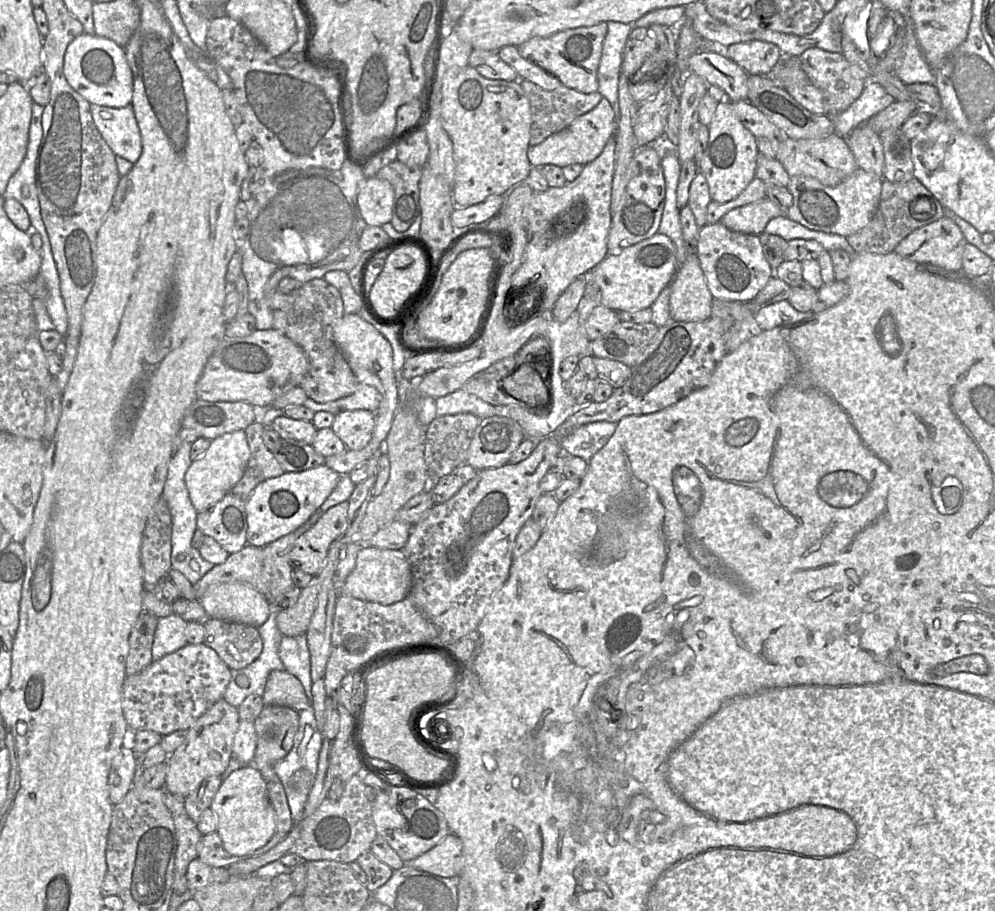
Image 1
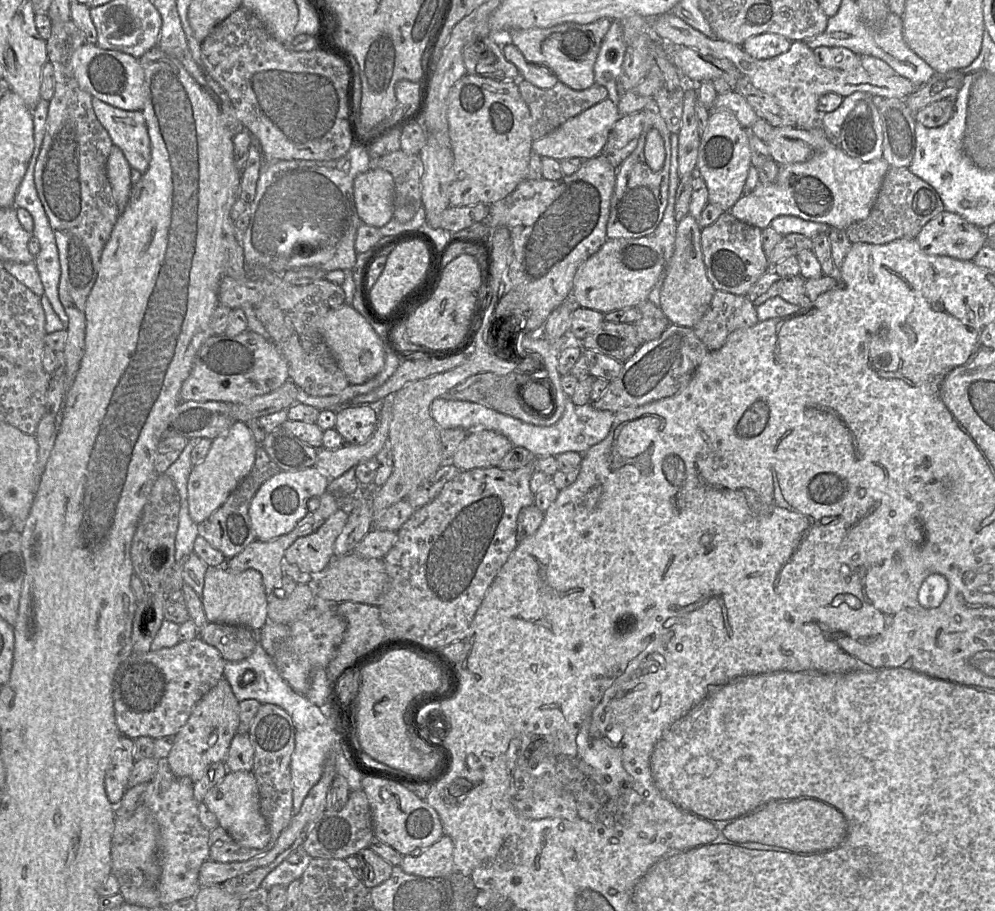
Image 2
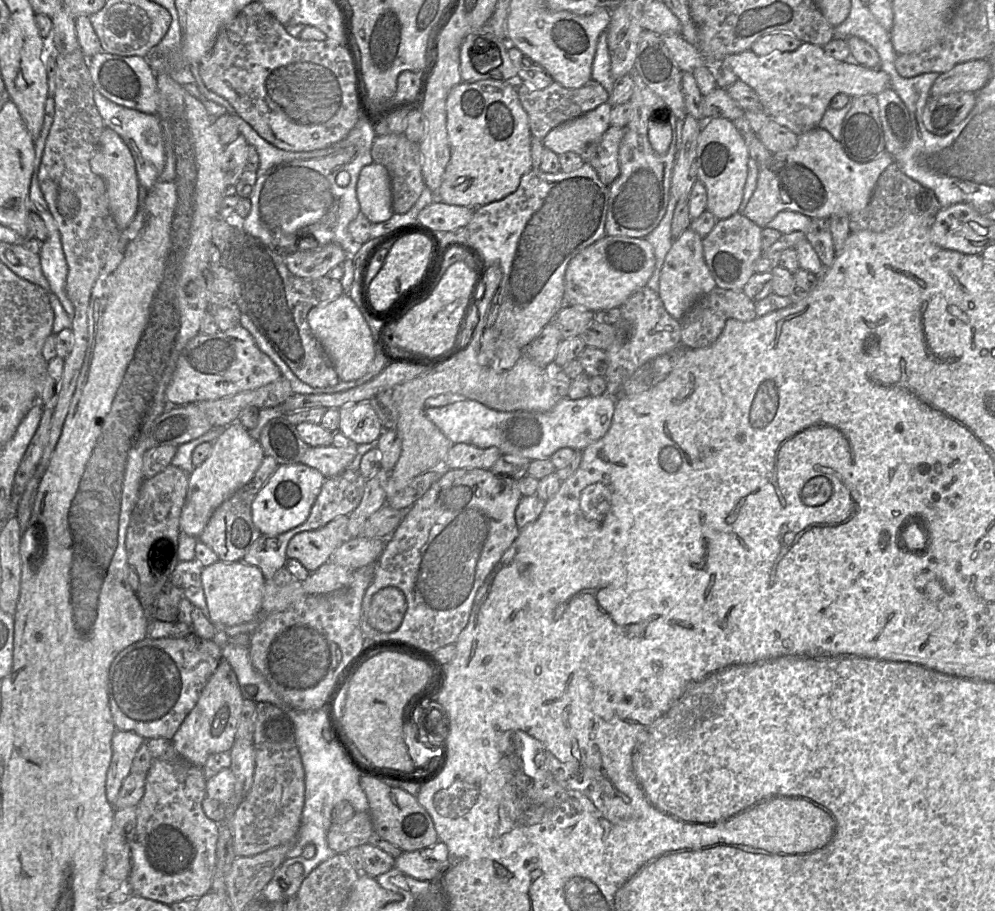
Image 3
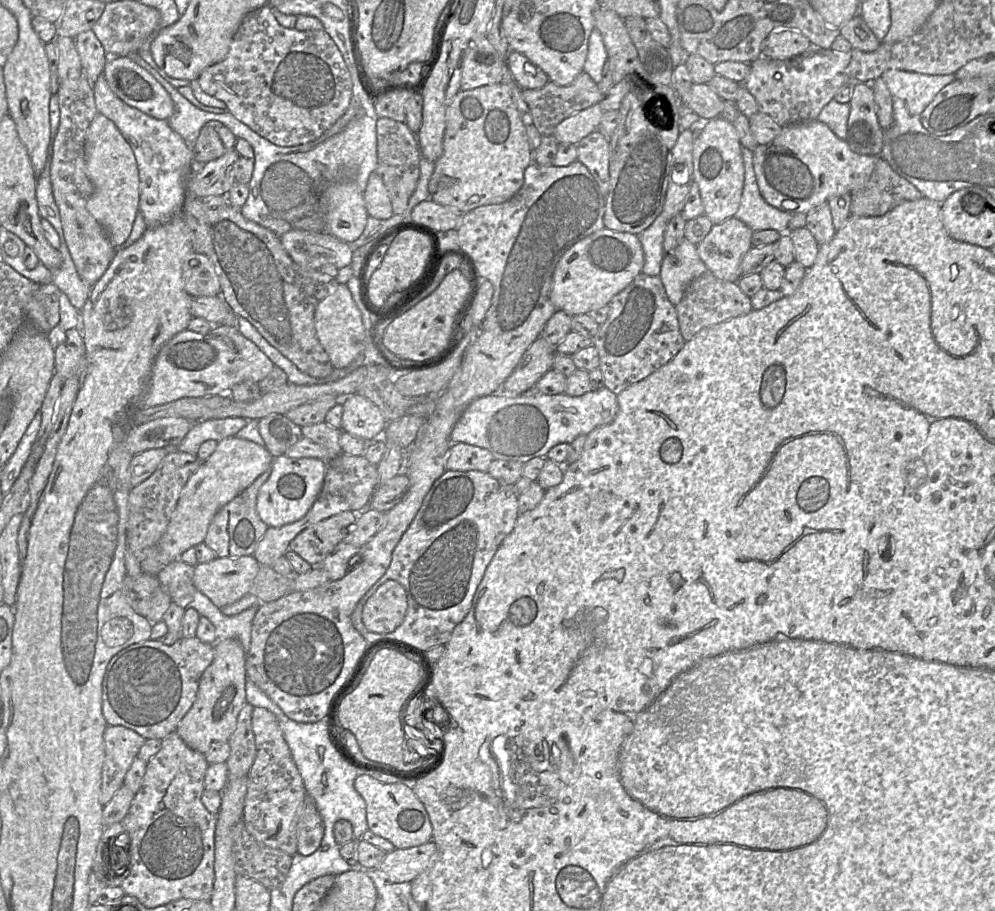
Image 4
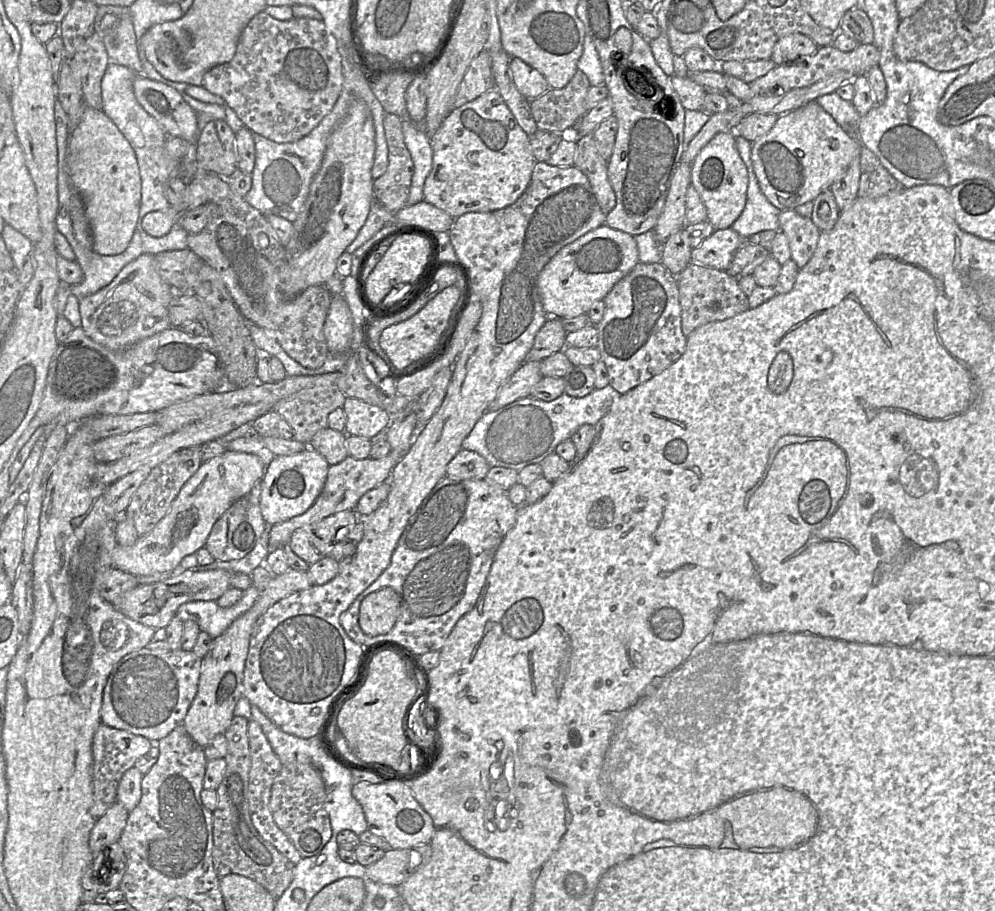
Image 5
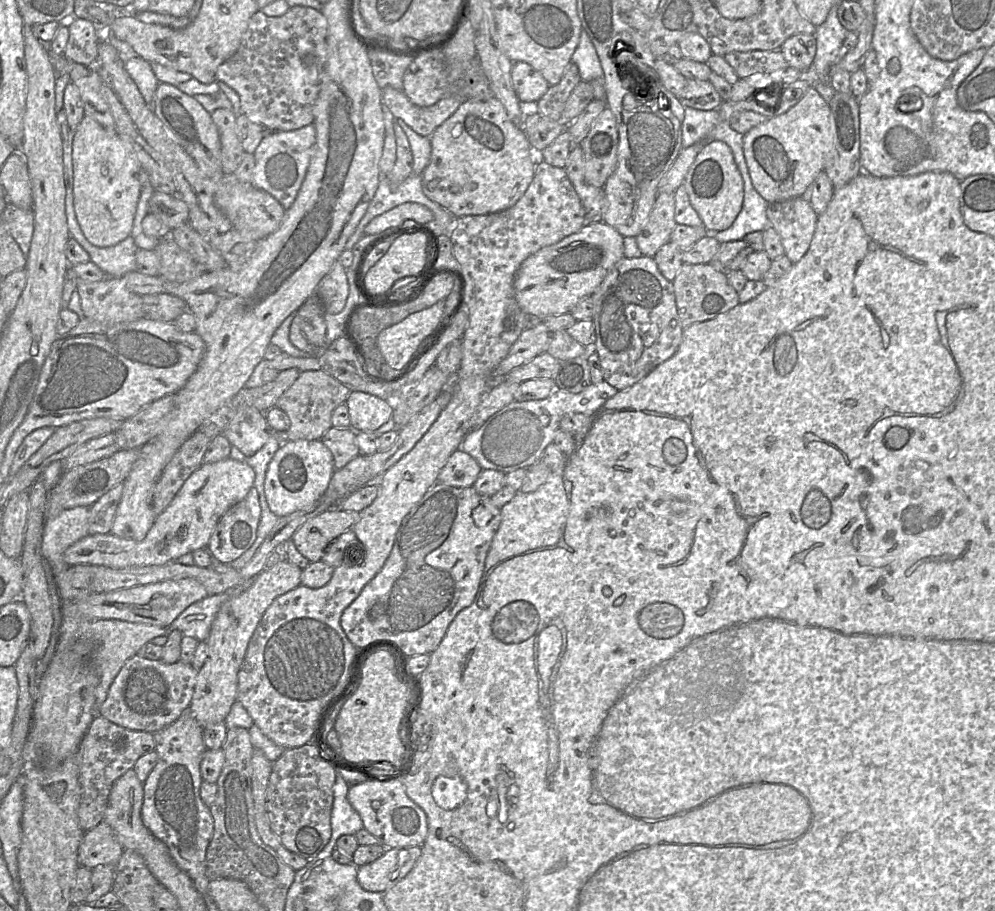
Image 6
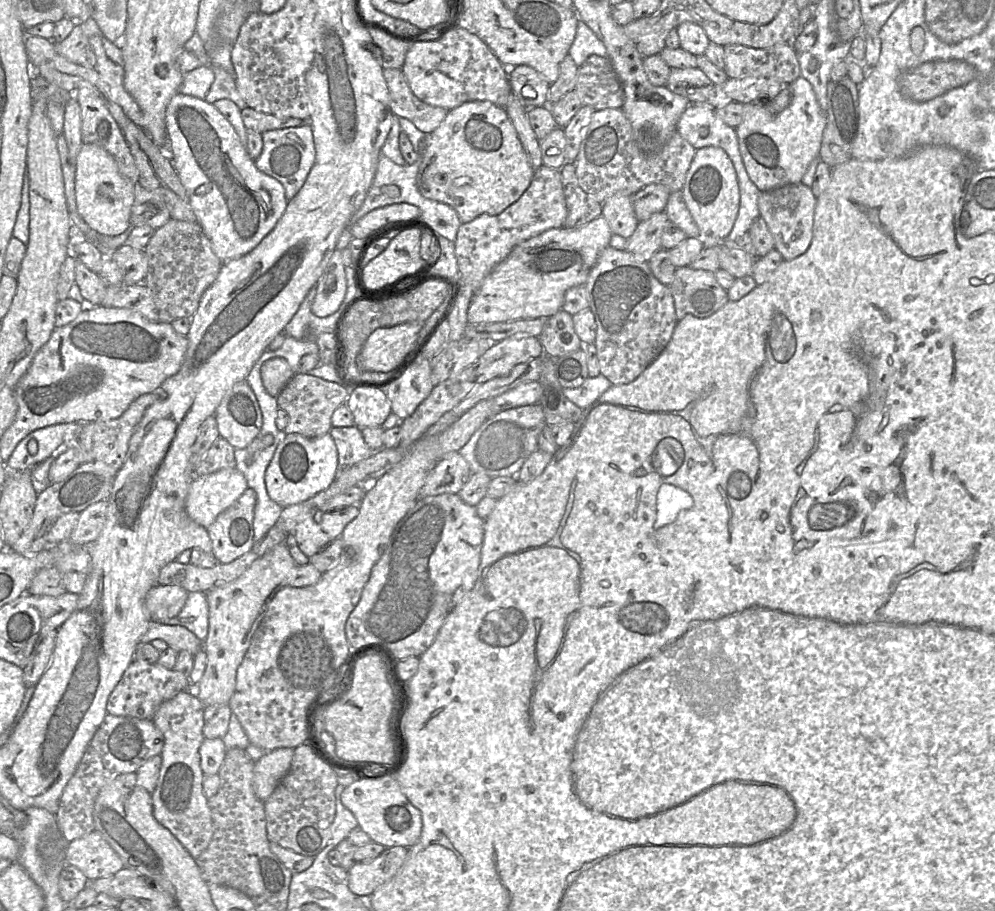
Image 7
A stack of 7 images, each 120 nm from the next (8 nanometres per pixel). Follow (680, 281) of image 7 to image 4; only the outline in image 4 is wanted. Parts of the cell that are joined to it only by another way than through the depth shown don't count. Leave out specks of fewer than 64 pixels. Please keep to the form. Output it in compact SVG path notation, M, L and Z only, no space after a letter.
M706 272L694 279L687 286L681 301L675 307L680 331L686 342L703 328L747 315L752 311L750 297L741 291L736 282L717 279L711 272Z

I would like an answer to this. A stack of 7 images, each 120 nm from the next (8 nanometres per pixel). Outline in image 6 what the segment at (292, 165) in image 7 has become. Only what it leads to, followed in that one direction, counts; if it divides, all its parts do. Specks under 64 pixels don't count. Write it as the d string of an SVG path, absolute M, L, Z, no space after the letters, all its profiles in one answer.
M309 124L297 130L272 132L265 136L254 152L255 167L251 184L272 195L285 210L295 201L314 155L316 129Z

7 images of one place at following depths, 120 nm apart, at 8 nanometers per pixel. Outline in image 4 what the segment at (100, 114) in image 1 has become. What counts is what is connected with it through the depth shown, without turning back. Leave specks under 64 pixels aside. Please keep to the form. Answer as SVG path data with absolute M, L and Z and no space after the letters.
M103 73L93 89L97 112L115 124L135 156L139 171L139 211L147 228L169 223L178 212L182 212L187 197L187 180L195 166L192 148L173 131L167 120L150 117L117 97Z

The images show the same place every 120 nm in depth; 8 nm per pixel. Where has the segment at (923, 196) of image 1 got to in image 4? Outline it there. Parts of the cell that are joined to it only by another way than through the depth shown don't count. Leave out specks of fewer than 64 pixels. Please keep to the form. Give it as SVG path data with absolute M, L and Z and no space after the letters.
M879 158L865 186L851 193L850 216L880 217L903 202L922 197L913 184Z

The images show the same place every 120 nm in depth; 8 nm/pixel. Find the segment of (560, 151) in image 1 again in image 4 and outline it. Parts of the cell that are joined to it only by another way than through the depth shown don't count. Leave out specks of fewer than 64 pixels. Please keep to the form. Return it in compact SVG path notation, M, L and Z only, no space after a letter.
M599 104L580 111L562 121L553 133L559 144L577 145L581 140L598 131L604 111Z

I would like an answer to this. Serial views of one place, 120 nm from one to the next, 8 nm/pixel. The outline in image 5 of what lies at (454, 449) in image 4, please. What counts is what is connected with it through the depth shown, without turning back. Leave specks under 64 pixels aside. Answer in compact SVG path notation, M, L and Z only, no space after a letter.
M461 449L448 464L446 477L452 480L485 480L490 468L477 452Z

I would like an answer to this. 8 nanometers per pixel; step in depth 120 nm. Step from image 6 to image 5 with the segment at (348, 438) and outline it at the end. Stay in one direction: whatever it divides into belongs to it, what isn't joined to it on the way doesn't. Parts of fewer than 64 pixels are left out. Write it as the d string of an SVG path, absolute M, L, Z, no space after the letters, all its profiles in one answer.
M327 427L318 431L307 446L321 454L329 465L335 465L348 457L347 436L345 432L338 432Z

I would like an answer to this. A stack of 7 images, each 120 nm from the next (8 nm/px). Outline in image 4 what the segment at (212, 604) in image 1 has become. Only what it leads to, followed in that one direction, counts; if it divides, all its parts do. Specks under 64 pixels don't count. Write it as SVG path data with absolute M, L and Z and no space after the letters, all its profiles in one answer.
M253 555L216 557L194 567L193 584L216 607L222 608L251 593L260 566Z

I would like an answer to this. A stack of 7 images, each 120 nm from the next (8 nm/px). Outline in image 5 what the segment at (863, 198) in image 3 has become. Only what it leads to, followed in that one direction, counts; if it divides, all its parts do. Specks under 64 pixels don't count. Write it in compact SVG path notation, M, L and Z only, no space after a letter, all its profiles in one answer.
M815 100L779 115L774 127L752 143L751 160L761 192L772 205L784 211L813 202L818 195L829 189L844 176L852 160L860 155L861 148L860 140L848 135Z

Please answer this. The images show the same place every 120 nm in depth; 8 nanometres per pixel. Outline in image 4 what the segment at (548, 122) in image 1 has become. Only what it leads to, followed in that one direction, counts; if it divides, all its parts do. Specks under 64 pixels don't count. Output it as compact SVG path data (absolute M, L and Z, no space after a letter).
M582 72L576 80L568 86L559 86L549 81L541 89L523 89L522 96L527 103L533 123L541 137L552 136L555 128L565 119L574 114L599 104L604 94L599 91L598 85L585 72Z

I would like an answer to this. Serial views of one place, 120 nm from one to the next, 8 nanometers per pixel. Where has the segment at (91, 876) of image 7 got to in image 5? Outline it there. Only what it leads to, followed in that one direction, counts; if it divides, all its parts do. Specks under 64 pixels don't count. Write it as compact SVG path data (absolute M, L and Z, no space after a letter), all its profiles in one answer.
M115 801L106 812L99 817L89 836L89 848L96 854L104 847L117 842L126 824L129 812Z

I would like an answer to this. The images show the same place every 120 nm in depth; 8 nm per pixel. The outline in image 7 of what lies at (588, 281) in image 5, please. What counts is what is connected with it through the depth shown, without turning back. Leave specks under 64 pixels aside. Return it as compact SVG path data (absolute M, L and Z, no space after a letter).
M603 215L579 229L552 228L515 246L483 280L467 312L469 323L549 318L562 309L568 289L585 285L613 232Z

